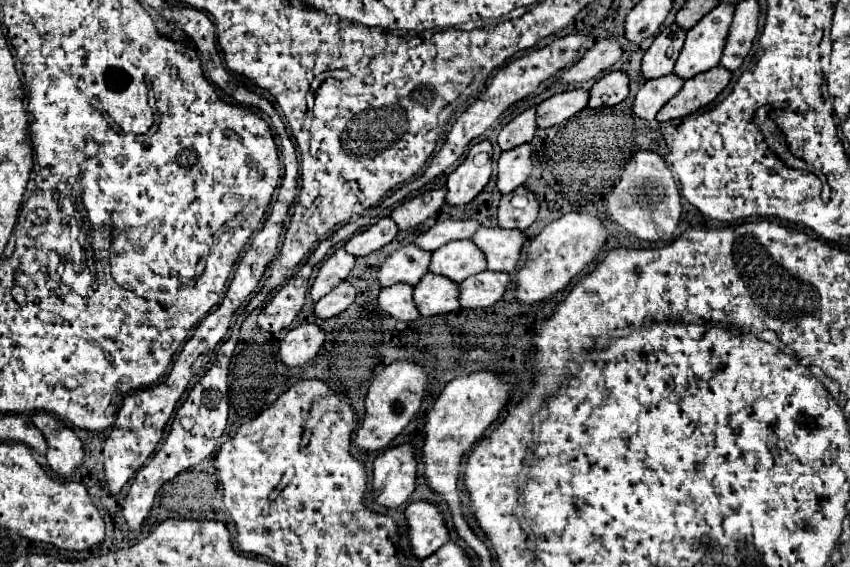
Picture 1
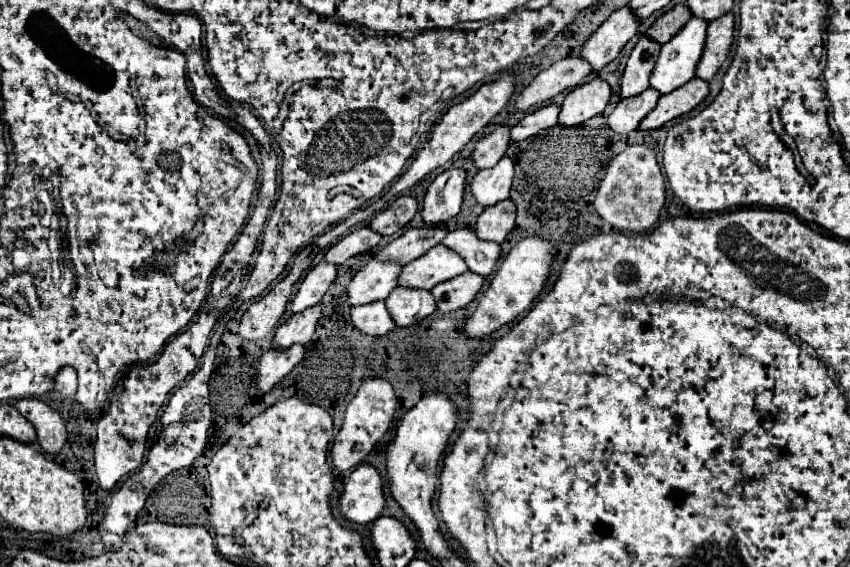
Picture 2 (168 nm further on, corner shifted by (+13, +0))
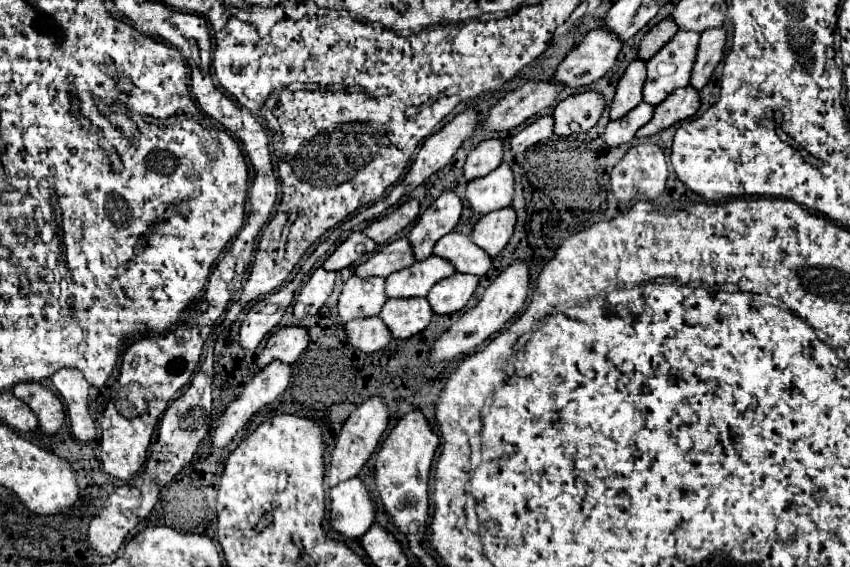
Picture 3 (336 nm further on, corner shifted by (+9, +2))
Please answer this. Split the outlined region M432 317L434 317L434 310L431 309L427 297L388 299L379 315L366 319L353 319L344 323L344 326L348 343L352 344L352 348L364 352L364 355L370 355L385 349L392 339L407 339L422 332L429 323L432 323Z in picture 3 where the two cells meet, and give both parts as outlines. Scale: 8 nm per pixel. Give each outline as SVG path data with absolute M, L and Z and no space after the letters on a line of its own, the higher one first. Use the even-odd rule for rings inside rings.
M427 297L388 299L378 316L391 331L392 339L407 339L432 323L434 310Z
M380 316L367 317L366 319L353 319L344 323L348 343L356 351L370 355L377 351L382 351L392 340L391 331Z

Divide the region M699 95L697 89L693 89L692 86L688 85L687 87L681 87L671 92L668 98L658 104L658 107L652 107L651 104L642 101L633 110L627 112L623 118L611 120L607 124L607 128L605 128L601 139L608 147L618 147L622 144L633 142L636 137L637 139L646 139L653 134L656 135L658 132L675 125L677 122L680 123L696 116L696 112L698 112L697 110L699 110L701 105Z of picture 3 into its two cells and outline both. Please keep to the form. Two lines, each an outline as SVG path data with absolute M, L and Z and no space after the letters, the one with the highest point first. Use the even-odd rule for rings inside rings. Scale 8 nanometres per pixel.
M690 85L671 92L668 98L658 104L658 107L654 107L649 123L636 133L637 139L646 139L677 122L696 116L701 105L699 95L699 91Z
M642 101L623 118L611 120L601 139L608 147L618 147L633 142L636 133L651 120L653 111L654 107L651 104Z

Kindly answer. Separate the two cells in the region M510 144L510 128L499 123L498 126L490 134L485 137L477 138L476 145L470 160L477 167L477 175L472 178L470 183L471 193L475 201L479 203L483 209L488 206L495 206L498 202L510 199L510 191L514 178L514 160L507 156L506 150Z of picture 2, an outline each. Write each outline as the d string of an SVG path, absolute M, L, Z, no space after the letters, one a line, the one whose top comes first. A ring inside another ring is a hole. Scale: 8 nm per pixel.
M499 123L490 134L477 138L470 160L475 163L477 170L493 168L503 156L506 156L509 144L510 128Z
M506 155L493 168L479 170L472 178L471 193L483 209L510 199L514 168L514 160Z

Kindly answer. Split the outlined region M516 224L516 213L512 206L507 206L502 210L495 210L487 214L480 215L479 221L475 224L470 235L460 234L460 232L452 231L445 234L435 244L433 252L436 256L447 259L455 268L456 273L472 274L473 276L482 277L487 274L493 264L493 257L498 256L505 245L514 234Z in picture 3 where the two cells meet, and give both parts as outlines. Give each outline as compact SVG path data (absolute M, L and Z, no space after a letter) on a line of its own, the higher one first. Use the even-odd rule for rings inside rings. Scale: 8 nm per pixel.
M512 206L480 215L470 239L483 248L488 257L496 257L514 234L516 213Z
M456 231L449 232L440 238L433 252L436 256L447 259L456 273L462 272L482 277L487 274L493 264L493 257L488 257L483 248L474 244L470 235Z

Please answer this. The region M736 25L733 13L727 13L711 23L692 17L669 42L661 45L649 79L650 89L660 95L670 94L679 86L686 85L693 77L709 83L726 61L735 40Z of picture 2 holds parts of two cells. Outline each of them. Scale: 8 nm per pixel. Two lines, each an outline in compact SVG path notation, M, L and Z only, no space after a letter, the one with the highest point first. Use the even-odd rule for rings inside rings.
M733 13L708 23L705 47L695 70L695 77L710 82L725 62L735 40L737 23Z
M692 17L669 42L661 45L659 57L656 58L655 67L649 79L650 89L656 90L660 95L670 94L672 90L679 89L679 86L686 85L695 77L695 70L705 47L707 26L707 21Z

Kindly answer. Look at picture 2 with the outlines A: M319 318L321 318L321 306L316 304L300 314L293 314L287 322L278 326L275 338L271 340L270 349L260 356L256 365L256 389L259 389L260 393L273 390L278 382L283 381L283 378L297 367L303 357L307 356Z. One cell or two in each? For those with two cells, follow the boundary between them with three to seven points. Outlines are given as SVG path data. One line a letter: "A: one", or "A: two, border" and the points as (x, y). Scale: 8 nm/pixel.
A: two, border (307, 348), (302, 344), (294, 344), (284, 350), (270, 349)

